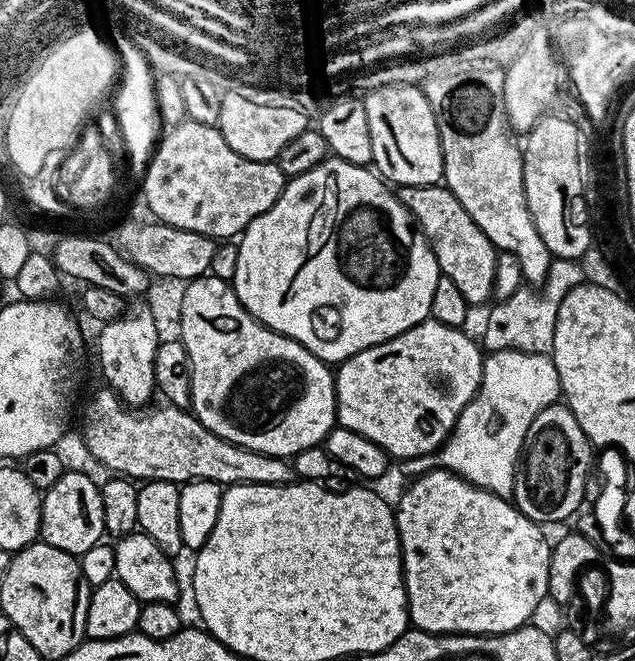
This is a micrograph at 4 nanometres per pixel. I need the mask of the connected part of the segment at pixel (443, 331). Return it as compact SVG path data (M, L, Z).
M429 318L423 320L418 326L406 330L394 338L383 340L380 344L370 346L358 354L354 354L349 360L343 361L334 372L334 379L336 381L337 425L346 430L354 430L354 434L362 434L362 438L370 438L370 442L382 446L384 453L393 461L403 462L405 460L412 460L415 456L431 457L433 453L444 445L449 436L451 436L454 426L462 414L462 410L475 398L476 391L479 390L480 383L482 382L485 353L482 351L481 345L475 339L472 341L464 331L465 329L463 327L455 328L454 326L446 326L442 322Z

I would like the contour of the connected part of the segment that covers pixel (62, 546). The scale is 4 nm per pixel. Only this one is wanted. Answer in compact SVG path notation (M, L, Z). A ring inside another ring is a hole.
M65 471L64 476L43 493L40 501L40 536L43 543L77 558L90 550L90 546L101 543L106 533L102 522L100 484L84 472Z

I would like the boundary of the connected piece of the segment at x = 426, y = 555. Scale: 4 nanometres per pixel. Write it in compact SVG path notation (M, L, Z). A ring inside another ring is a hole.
M439 466L417 475L409 484L412 485L401 494L400 501L395 501L394 511L396 529L400 535L400 555L404 561L404 589L408 595L408 618L411 627L421 628L427 632L457 632L475 636L506 634L510 630L523 628L533 619L532 615L539 610L540 603L549 599L548 583L550 582L552 544L544 537L545 529L530 518L526 518L526 514L522 514L511 499L475 488L468 480L463 480L461 476L455 476Z

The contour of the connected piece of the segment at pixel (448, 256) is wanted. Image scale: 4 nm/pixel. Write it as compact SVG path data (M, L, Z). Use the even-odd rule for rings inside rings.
M423 184L417 188L407 186L399 189L400 201L407 206L410 214L418 221L434 258L440 267L440 275L450 278L458 290L468 299L469 305L484 304L493 299L492 287L495 280L495 266L498 249L482 234L482 230L466 214L462 202L454 198L447 186Z

